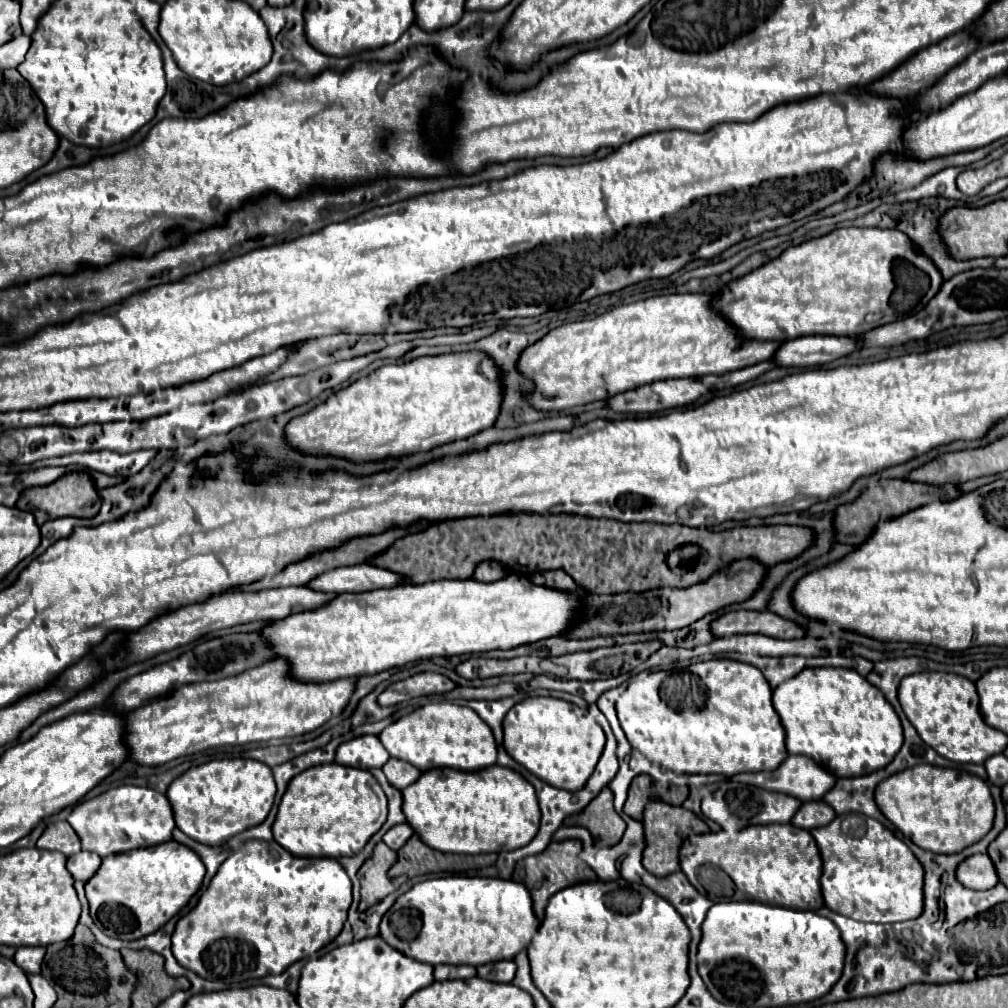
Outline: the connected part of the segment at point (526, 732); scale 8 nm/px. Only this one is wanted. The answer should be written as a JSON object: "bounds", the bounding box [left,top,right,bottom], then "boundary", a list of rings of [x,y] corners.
{"bounds":[504,698,604,792],"boundary":[[[526,698],[504,718],[506,752],[530,774],[560,790],[576,792],[588,782],[604,750],[604,742],[604,730],[588,710],[558,698]]]}

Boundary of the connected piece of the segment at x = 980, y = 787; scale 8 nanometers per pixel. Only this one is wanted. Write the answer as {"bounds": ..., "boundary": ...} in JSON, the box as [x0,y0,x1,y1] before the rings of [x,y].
{"bounds":[876,764,994,854],"boundary":[[[918,764],[876,786],[880,812],[916,846],[936,854],[958,854],[982,840],[994,822],[994,800],[988,784],[966,770]]]}

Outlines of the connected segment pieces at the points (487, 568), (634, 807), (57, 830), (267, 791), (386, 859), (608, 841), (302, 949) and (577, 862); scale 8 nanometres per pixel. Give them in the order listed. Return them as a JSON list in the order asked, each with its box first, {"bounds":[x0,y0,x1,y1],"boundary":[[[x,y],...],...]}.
[{"bounds":[474,562,506,582],"boundary":[[[492,562],[480,564],[480,568],[476,568],[476,572],[474,572],[474,578],[478,582],[496,582],[504,576],[506,576],[506,570],[502,570],[500,564],[492,564]]]},{"bounds":[624,774,654,820],"boundary":[[[646,774],[636,776],[636,780],[632,780],[630,790],[628,790],[628,800],[624,804],[624,812],[630,818],[642,820],[642,810],[644,810],[646,802],[650,802],[654,798],[652,784],[654,784],[654,780],[650,776],[646,776]]]},{"bounds":[36,822,80,856],"boundary":[[[54,822],[38,838],[36,848],[56,850],[56,852],[62,852],[64,856],[70,856],[80,852],[80,838],[76,836],[76,832],[68,822]]]},{"bounds":[166,758,276,844],"boundary":[[[242,758],[212,760],[194,766],[176,778],[166,790],[176,826],[202,844],[220,844],[222,840],[264,822],[274,804],[274,794],[276,784],[272,780],[272,770],[258,760]]]},{"bounds":[358,842,396,908],"boundary":[[[378,842],[372,856],[362,864],[358,870],[360,886],[362,886],[362,908],[370,908],[388,894],[392,894],[396,888],[392,880],[388,878],[390,866],[396,862],[396,852],[390,850],[384,842]]]},{"bounds":[564,788,626,846],"boundary":[[[604,788],[582,812],[568,816],[564,824],[588,828],[596,844],[602,844],[602,846],[616,844],[626,830],[626,822],[616,814],[612,806],[612,798],[614,798],[612,790]]]},{"bounds":[172,840,352,986],"boundary":[[[248,840],[246,844],[242,844],[242,848],[238,852],[234,852],[220,866],[216,872],[216,876],[212,878],[210,886],[200,896],[196,908],[190,914],[186,914],[184,918],[178,920],[176,930],[172,934],[172,954],[174,954],[174,958],[184,968],[196,972],[198,976],[202,976],[206,980],[220,980],[220,982],[230,984],[230,986],[232,984],[246,982],[246,980],[254,980],[254,978],[264,978],[268,974],[282,974],[290,964],[312,956],[314,952],[318,952],[322,946],[326,946],[330,940],[334,940],[340,934],[340,930],[342,930],[342,926],[346,922],[346,914],[348,914],[350,902],[352,902],[352,882],[350,882],[348,874],[344,872],[344,868],[338,864],[336,858],[298,858],[298,856],[292,856],[288,850],[284,850],[274,840],[270,840],[270,842],[264,842],[264,840]]]},{"bounds":[520,840,596,918],"boundary":[[[564,840],[564,842],[550,842],[548,848],[540,854],[528,856],[520,862],[522,868],[522,884],[532,892],[534,898],[534,912],[538,918],[544,916],[544,908],[548,904],[548,898],[552,894],[556,894],[558,890],[564,890],[572,884],[578,882],[586,882],[586,880],[596,880],[596,872],[592,868],[588,868],[582,860],[580,860],[580,852],[582,852],[582,842],[580,840]]]}]

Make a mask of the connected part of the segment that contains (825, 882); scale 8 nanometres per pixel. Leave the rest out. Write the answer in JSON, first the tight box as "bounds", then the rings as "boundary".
{"bounds":[810,814,924,924],"boundary":[[[842,814],[832,824],[810,832],[822,854],[822,894],[832,912],[874,924],[906,922],[922,914],[924,868],[912,850],[878,820],[862,814]]]}

